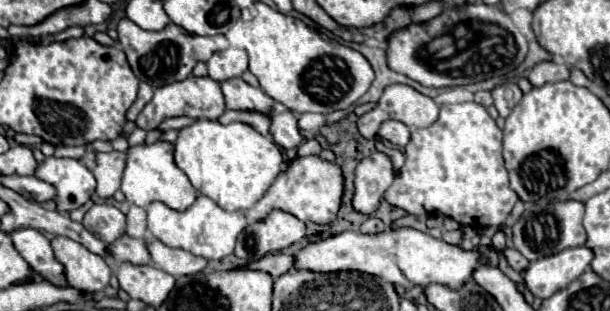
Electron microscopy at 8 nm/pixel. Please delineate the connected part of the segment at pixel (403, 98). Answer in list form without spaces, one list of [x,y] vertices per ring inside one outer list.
[[[390,84],[374,110],[358,118],[358,130],[366,140],[374,140],[380,122],[392,118],[404,122],[408,128],[424,128],[436,120],[440,106],[406,84]]]

